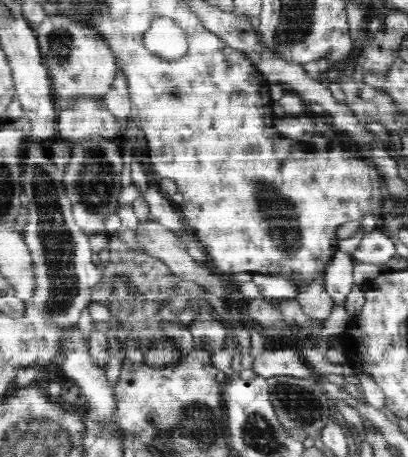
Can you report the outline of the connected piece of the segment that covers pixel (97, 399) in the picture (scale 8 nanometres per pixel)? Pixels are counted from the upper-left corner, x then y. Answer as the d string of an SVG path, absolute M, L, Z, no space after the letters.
M75 328L64 345L64 363L62 370L67 378L79 386L88 399L90 409L87 411L94 422L103 422L114 410L114 393L106 376L95 366L88 352L87 341L79 328Z

